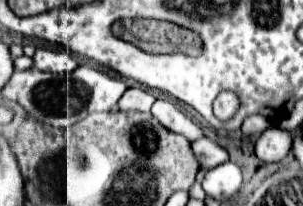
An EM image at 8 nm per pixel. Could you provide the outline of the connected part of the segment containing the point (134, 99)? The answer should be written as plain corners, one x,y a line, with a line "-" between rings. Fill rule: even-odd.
142,85
130,87
118,101
118,107
122,111
150,111
156,97

